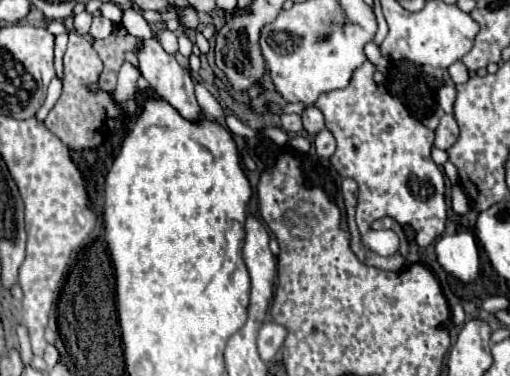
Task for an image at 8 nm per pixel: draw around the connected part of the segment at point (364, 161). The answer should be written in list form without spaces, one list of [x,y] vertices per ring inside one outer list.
[[[366,60],[360,68],[354,70],[352,80],[346,88],[342,90],[332,90],[322,94],[314,106],[324,114],[326,128],[332,132],[336,140],[336,152],[330,158],[332,168],[344,176],[344,178],[354,178],[360,186],[360,198],[356,206],[356,224],[360,230],[362,244],[368,248],[368,230],[374,220],[390,216],[398,220],[400,224],[408,224],[414,228],[416,244],[418,246],[428,246],[432,244],[438,236],[444,232],[446,224],[446,198],[444,198],[444,174],[442,170],[432,162],[430,150],[434,146],[434,132],[428,130],[424,124],[418,124],[406,110],[406,106],[390,96],[390,94],[380,94],[378,86],[373,80],[374,68],[369,60]]]

